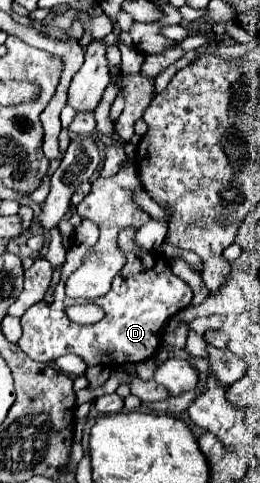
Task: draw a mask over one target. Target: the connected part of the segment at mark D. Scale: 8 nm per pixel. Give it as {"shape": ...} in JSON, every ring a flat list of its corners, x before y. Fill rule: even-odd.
{"shape":[[84,219,76,227,76,237,80,239,68,251,60,281,56,283,54,293,52,293,52,303,46,303,42,299,30,305,30,309,22,315,24,335,20,337,18,345,28,357,32,357,34,361,50,363,66,353,74,353,82,357,88,365,122,367,128,363,108,363,108,361,136,361,138,363,138,361,152,357,158,351,160,339,162,339,162,327,166,319,186,309,192,303,192,289,170,271,170,265,166,263,162,253,140,249,132,241,132,235,134,235,134,229,124,229,118,235,118,247,122,247,126,265,114,277,110,291,104,297,94,299,94,303,106,311,106,321,98,321,96,325,82,327,82,325,72,323,66,315,66,307,78,303,78,299,72,299,64,293,64,283,82,265,84,257,88,255,88,249,94,251,98,243,98,225,90,219]]}

